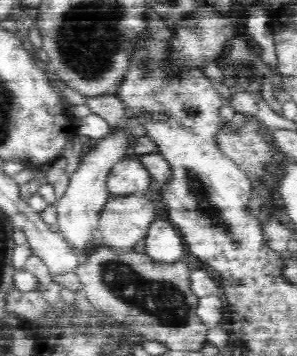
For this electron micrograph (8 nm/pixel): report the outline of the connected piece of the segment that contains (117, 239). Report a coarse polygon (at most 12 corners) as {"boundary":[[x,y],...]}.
{"boundary":[[110,191],[99,216],[104,243],[145,239],[154,202]]}

